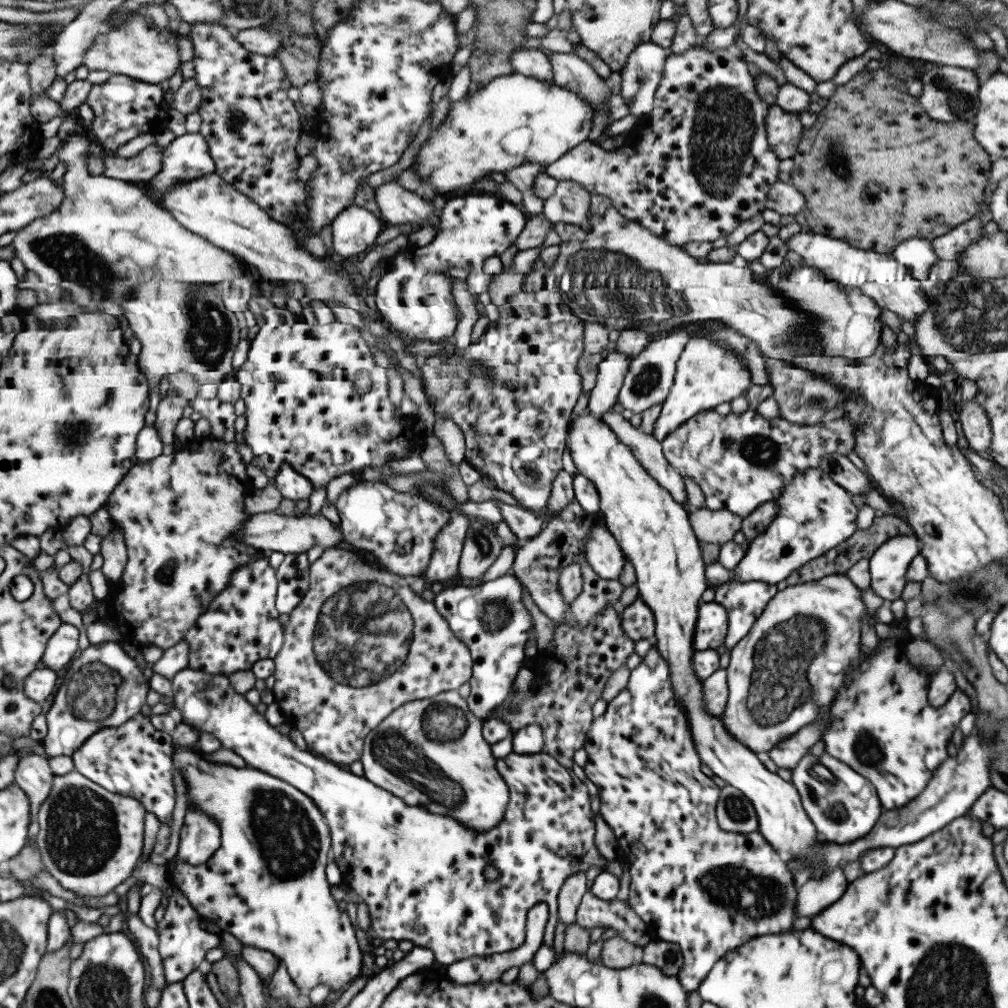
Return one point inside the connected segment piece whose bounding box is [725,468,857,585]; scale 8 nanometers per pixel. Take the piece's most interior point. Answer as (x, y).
(813, 513)

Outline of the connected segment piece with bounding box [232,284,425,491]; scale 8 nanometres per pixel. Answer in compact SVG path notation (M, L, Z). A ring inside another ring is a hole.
M257 284L254 288L254 294L248 300L248 310L252 312L255 323L259 327L259 331L255 338L250 340L249 350L247 352L245 363L234 370L232 377L240 385L240 398L245 403L244 417L246 425L243 431L245 444L251 449L255 466L265 474L268 478L274 478L279 473L283 465L289 466L295 473L301 474L301 477L307 479L311 484L313 491L316 488L326 486L329 480L337 475L360 473L367 467L379 468L379 470L387 467L394 460L407 458L413 450L419 450L422 439L425 438L419 430L409 428L409 424L405 422L403 415L397 418L394 413L395 408L388 398L388 382L387 382L387 366L380 358L373 358L368 346L360 336L360 332L351 324L341 324L341 322L331 322L327 325L313 325L306 323L302 318L295 317L287 309L275 307L268 299L268 286L266 284ZM357 372L367 372L370 377L369 391L361 395L355 392L355 377Z

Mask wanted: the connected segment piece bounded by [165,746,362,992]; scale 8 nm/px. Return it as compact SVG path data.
M181 747L172 748L172 768L180 770L182 779L186 786L187 806L193 805L197 811L201 811L203 815L211 817L220 831L219 848L213 852L207 862L196 866L190 866L183 861L173 861L167 864L167 878L169 878L170 887L177 887L188 900L191 908L199 914L203 922L211 920L218 925L221 932L231 934L241 945L249 945L259 950L267 950L271 954L279 958L280 963L286 968L292 983L304 992L313 988L316 984L328 984L330 990L343 990L347 988L347 983L352 982L361 973L361 952L357 945L357 938L353 933L353 927L345 912L337 909L337 902L331 897L331 892L327 881L325 881L325 866L326 861L330 856L330 839L328 834L328 826L325 825L325 820L319 808L308 796L293 788L290 784L279 780L278 778L269 776L265 772L261 772L251 767L233 767L225 763L210 762L203 758L203 753L199 747L191 747L190 749L182 749Z

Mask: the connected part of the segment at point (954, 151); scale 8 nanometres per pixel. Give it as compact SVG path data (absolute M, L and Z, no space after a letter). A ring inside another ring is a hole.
M879 67L873 71L863 69L847 82L836 86L836 94L829 97L825 107L818 112L816 121L807 129L803 129L796 144L796 154L793 156L793 165L790 171L790 184L802 192L805 205L802 208L806 220L805 229L811 233L822 234L829 238L845 241L849 246L861 250L872 250L879 254L891 253L894 246L906 238L922 238L930 241L937 238L958 224L973 218L980 212L984 202L984 190L989 180L989 155L981 148L973 137L974 121L953 121L941 123L929 118L921 108L918 99L907 93L907 82L901 81L887 68ZM825 214L833 218L833 222L841 222L841 226L825 226Z

